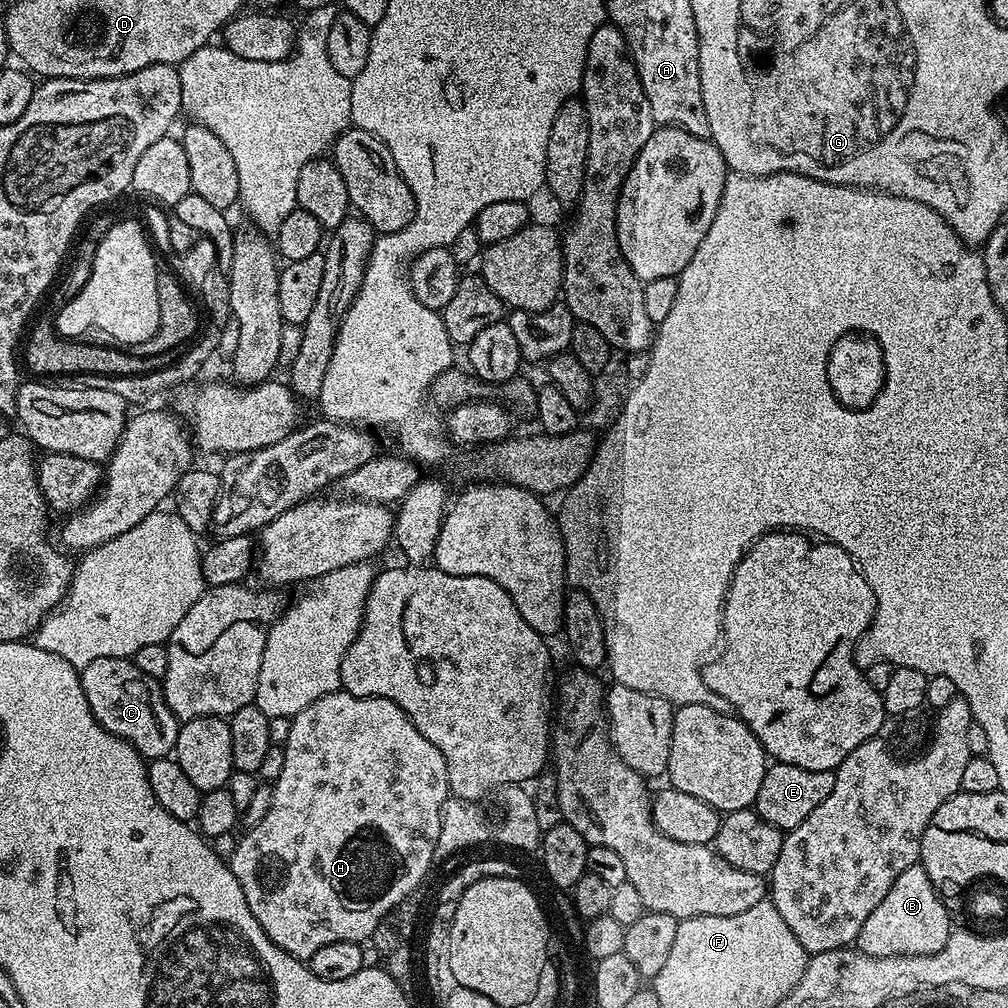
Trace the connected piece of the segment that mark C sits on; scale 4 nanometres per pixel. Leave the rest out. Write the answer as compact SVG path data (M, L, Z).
M122 656L94 658L94 662L79 669L79 673L86 702L97 724L134 746L145 761L163 760L173 755L181 721L176 719L165 702L161 681L150 678L150 674L142 674L131 659Z

